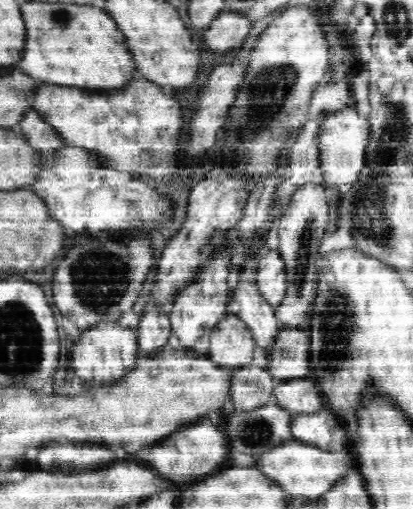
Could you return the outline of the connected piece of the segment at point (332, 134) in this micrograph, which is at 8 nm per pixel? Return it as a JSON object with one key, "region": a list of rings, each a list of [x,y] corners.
{"region":[[[354,105],[328,116],[319,143],[320,163],[326,184],[353,184],[360,179],[361,170],[367,166],[371,129],[367,116],[361,116]]]}

